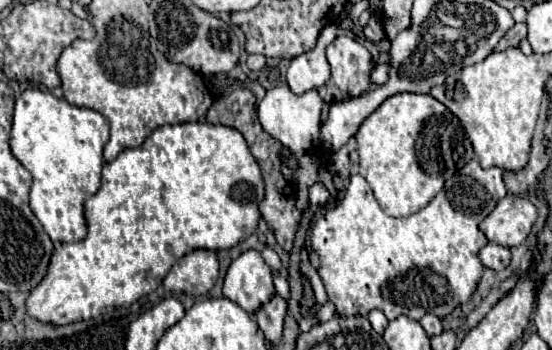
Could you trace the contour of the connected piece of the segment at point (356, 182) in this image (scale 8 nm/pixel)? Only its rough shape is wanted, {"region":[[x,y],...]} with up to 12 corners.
{"region":[[477,159],[395,219],[351,175],[311,229],[341,317],[419,321],[469,301],[479,223]]}

